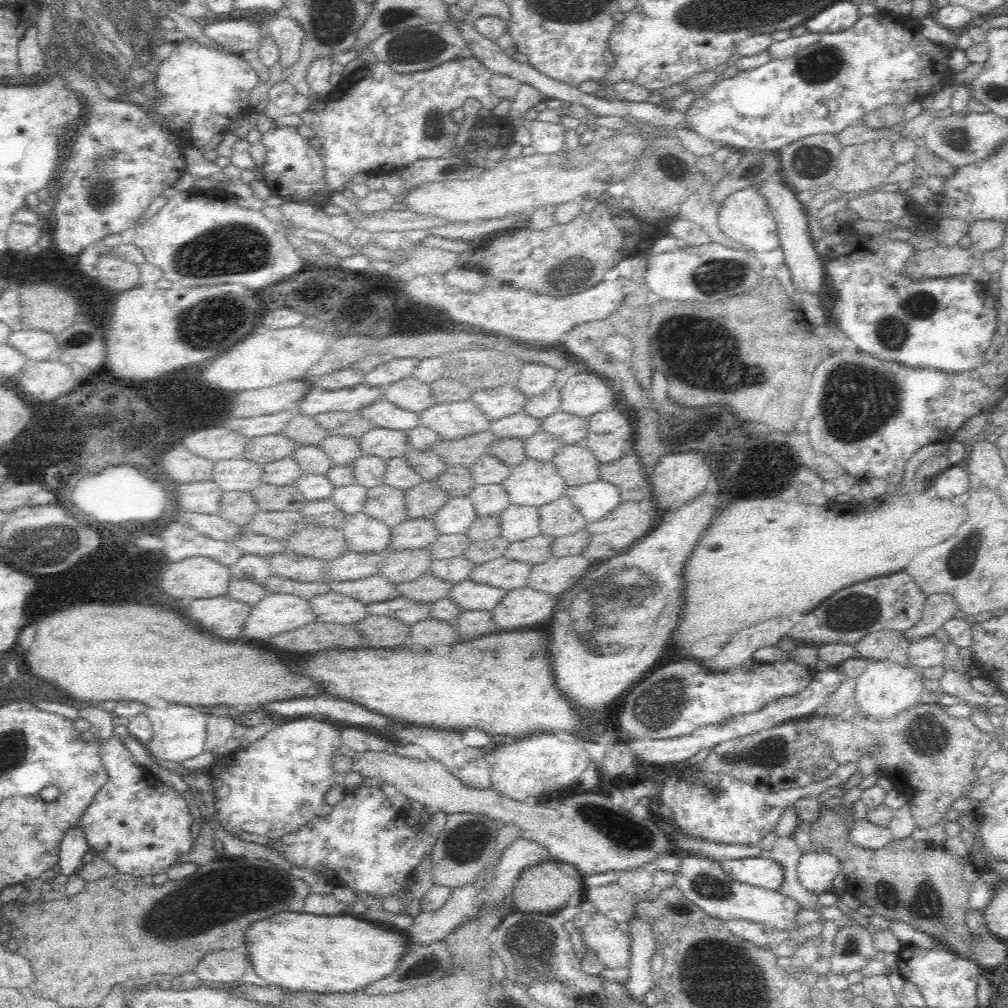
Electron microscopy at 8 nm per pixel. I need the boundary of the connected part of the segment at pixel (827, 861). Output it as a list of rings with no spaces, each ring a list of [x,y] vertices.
[[[816,850],[804,853],[799,858],[797,878],[808,893],[820,895],[835,892],[833,882],[840,874],[840,861],[828,852]]]

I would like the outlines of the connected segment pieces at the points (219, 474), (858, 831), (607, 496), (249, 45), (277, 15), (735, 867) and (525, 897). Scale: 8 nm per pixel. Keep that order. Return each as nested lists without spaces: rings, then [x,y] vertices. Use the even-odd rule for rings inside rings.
[[[220,460],[214,464],[212,480],[222,492],[250,492],[260,484],[262,466],[248,460]]]
[[[866,818],[853,821],[846,837],[850,843],[870,850],[888,847],[895,839],[889,828],[878,827]]]
[[[600,479],[588,484],[566,486],[563,495],[582,513],[586,523],[602,520],[620,503],[618,488]]]
[[[226,20],[214,22],[202,28],[203,38],[209,38],[222,44],[224,50],[232,49],[243,54],[245,50],[257,50],[260,47],[260,26],[248,20]]]
[[[275,12],[262,22],[273,36],[280,50],[278,64],[290,66],[294,64],[301,50],[304,29],[301,24],[285,12]]]
[[[770,856],[725,860],[721,868],[725,874],[741,884],[780,890],[784,884],[784,869]]]
[[[544,861],[522,872],[511,889],[510,904],[516,913],[555,915],[566,907],[570,894],[580,894],[583,887],[572,882],[556,862]]]

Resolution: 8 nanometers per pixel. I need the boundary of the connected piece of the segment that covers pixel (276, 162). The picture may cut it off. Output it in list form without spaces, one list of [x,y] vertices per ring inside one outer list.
[[[276,127],[262,134],[261,143],[266,155],[260,174],[272,194],[284,202],[308,203],[316,209],[330,203],[332,192],[327,187],[322,157],[315,146],[310,146],[306,137],[300,136],[294,127]]]

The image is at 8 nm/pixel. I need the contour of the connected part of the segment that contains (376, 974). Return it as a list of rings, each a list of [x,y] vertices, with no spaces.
[[[303,912],[281,914],[256,920],[245,931],[245,944],[241,951],[247,956],[254,972],[262,979],[287,990],[298,992],[350,992],[360,990],[388,976],[407,951],[407,939],[400,932],[387,930],[386,925],[369,922],[357,916],[314,916]]]

